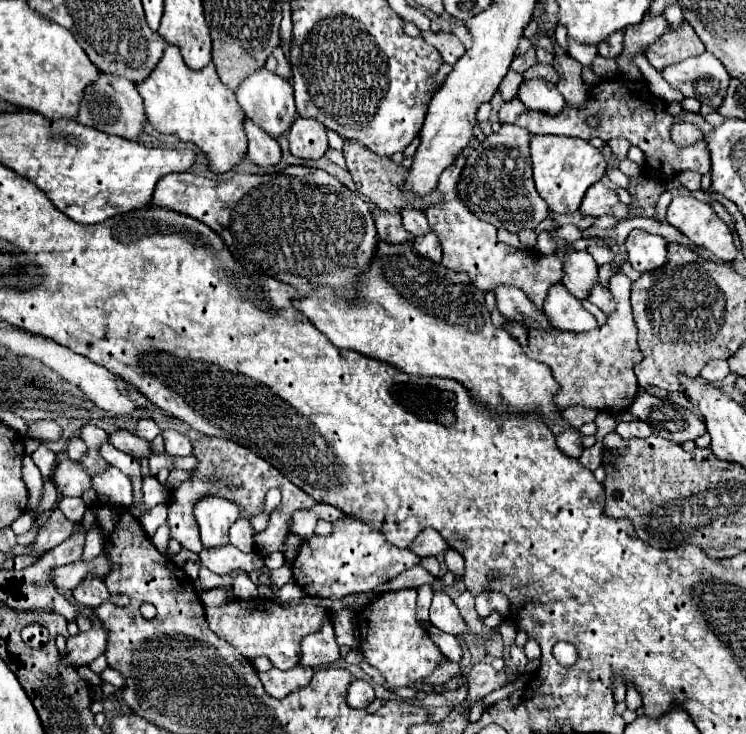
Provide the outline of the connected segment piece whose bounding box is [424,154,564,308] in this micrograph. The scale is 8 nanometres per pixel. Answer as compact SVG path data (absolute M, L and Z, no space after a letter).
M460 154L452 166L446 168L446 172L440 176L440 192L446 196L444 204L434 204L432 208L426 208L426 218L432 226L432 232L436 232L440 244L442 244L442 264L448 270L454 272L468 272L472 278L472 284L480 288L480 292L490 292L502 284L520 288L534 304L536 308L542 308L544 298L552 284L560 282L562 270L564 270L564 256L540 256L540 254L522 254L516 248L510 248L502 244L496 236L496 228L492 224L482 222L476 218L468 208L464 208L460 196L456 196L456 184L460 180L460 172L466 164L466 158Z

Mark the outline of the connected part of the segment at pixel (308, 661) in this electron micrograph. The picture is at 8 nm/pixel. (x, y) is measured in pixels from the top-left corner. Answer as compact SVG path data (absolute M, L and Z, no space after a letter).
M328 614L324 624L320 626L320 632L308 634L302 640L302 666L318 668L322 664L332 664L338 660L338 644L334 640L334 628L332 628L332 616Z

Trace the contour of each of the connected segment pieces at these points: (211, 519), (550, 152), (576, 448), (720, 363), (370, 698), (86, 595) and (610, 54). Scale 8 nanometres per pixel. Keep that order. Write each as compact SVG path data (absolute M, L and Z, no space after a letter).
M206 496L196 504L194 516L200 526L202 546L214 548L228 544L228 528L240 516L240 508L230 500L218 496Z
M532 136L530 142L534 182L538 194L546 200L552 212L570 214L580 208L586 190L606 174L606 160L598 148L582 138L562 136Z
M570 430L570 432L562 432L558 438L556 438L556 444L558 448L570 456L570 458L578 458L580 452L582 452L582 442L580 442L580 434Z
M712 360L712 362L704 364L704 368L700 370L700 376L706 380L722 380L728 374L730 374L730 368L728 368L728 362L724 362L724 360Z
M354 680L348 688L348 704L352 708L368 708L370 702L374 702L374 690L366 680Z
M88 576L88 580L84 580L84 584L80 584L80 588L72 590L72 596L76 598L78 604L96 608L104 600L110 598L110 592L106 590L106 586L104 586L102 580L96 580L96 576Z
M614 32L612 36L608 36L608 40L598 44L598 54L604 58L616 58L622 52L622 44L624 44L624 32Z

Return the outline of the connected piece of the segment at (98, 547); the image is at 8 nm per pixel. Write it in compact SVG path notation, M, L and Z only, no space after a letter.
M92 528L88 530L88 536L86 536L86 548L84 548L84 554L82 554L82 560L92 560L96 556L100 556L104 548L104 542L102 542L102 532L100 528Z

